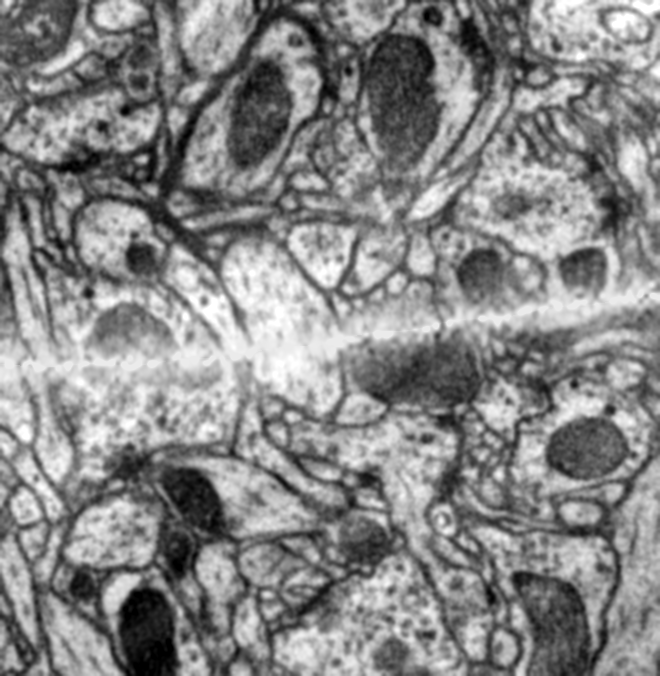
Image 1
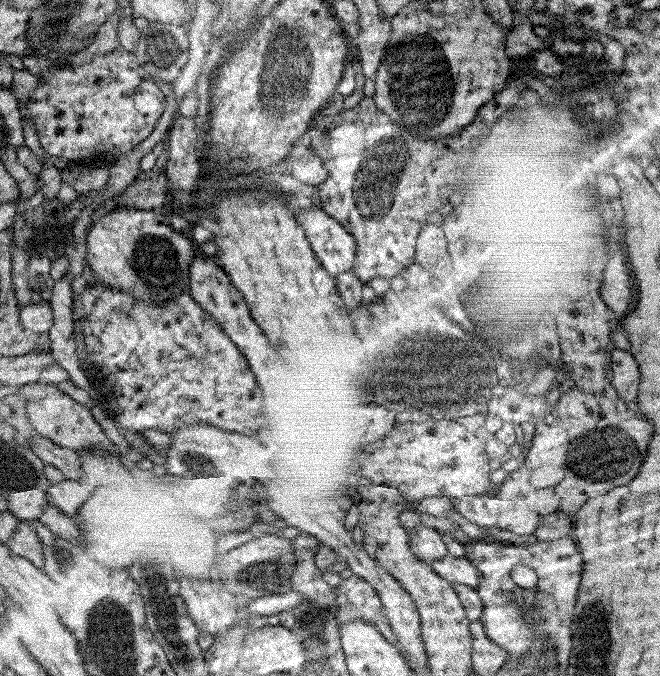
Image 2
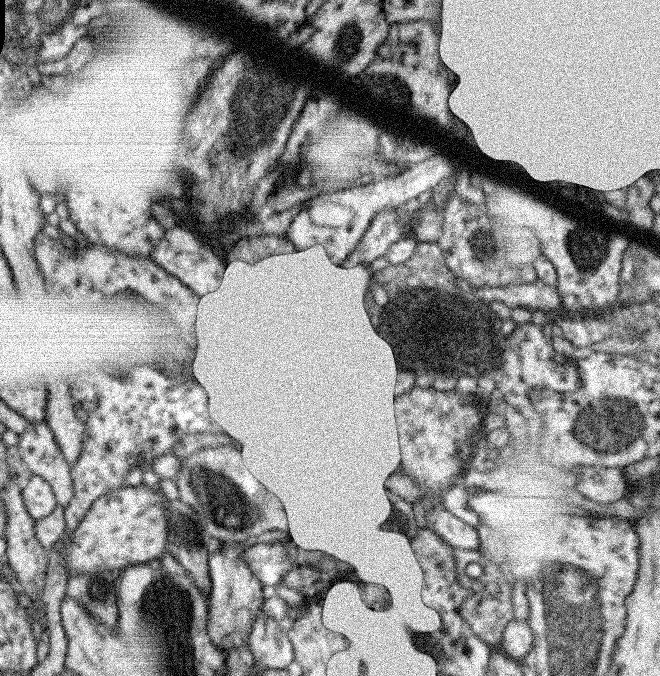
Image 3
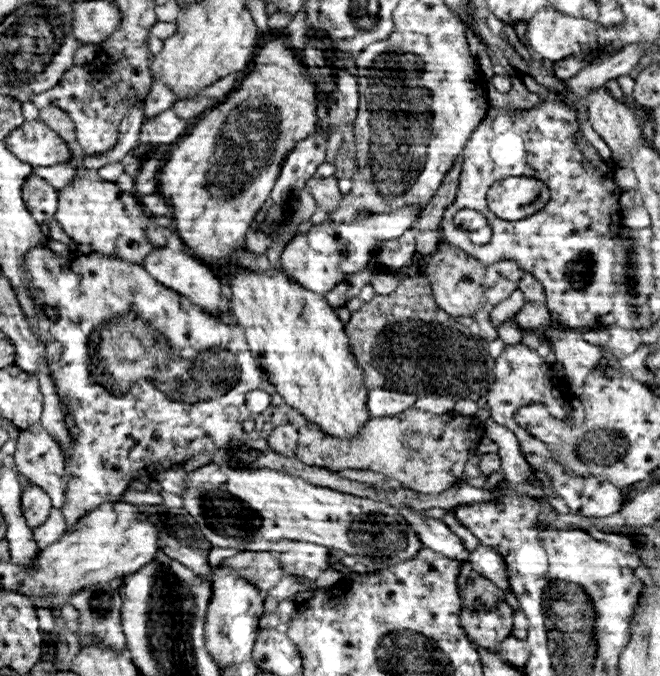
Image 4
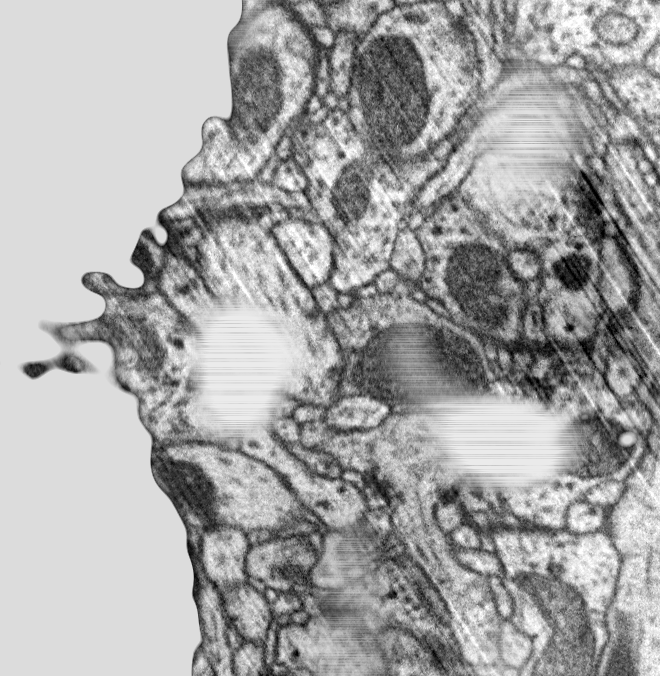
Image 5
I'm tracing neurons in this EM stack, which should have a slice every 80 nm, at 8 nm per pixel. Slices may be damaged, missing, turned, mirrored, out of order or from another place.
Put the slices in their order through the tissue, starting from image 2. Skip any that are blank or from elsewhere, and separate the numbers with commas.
2, 5, 1, 3, 4

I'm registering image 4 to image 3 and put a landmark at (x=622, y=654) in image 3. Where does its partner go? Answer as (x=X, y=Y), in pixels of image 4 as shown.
(x=617, y=665)

